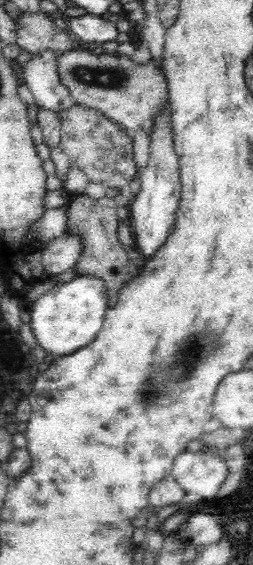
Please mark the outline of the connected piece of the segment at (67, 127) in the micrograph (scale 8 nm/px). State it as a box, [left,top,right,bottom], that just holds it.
[58,104,139,193]

